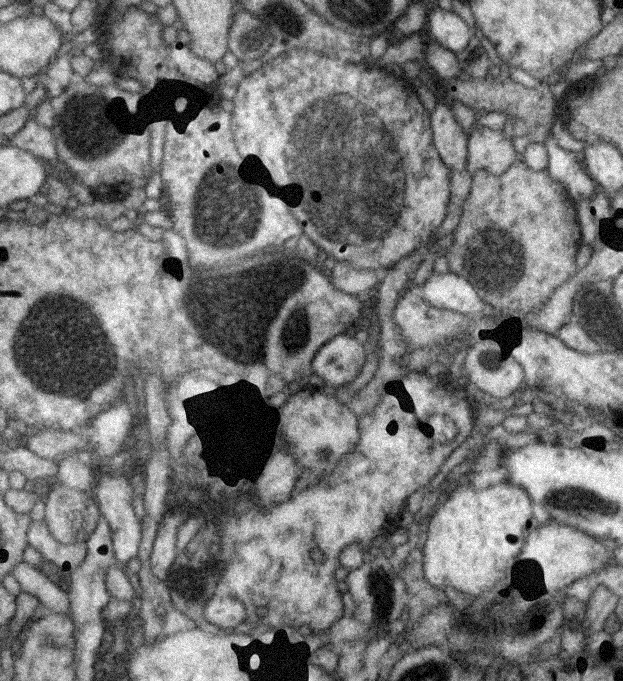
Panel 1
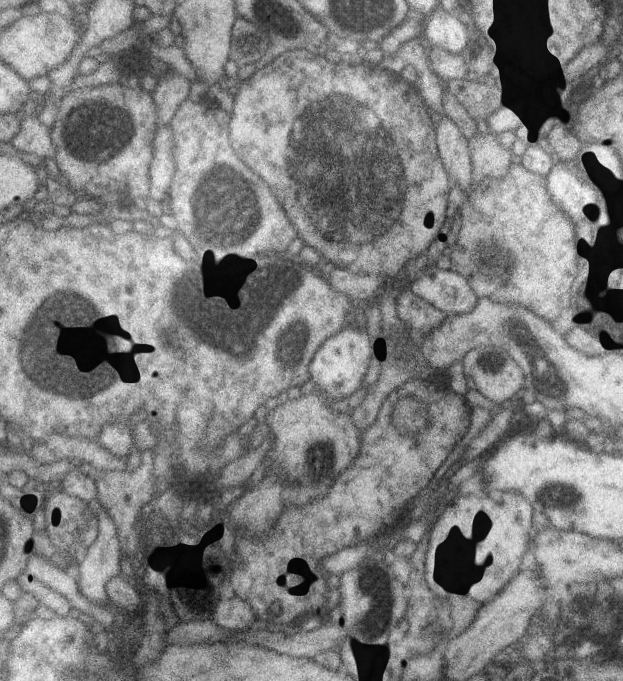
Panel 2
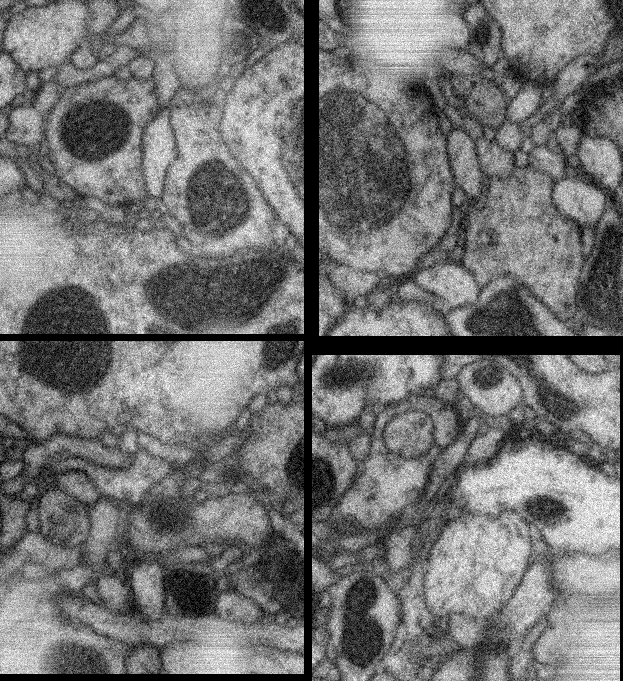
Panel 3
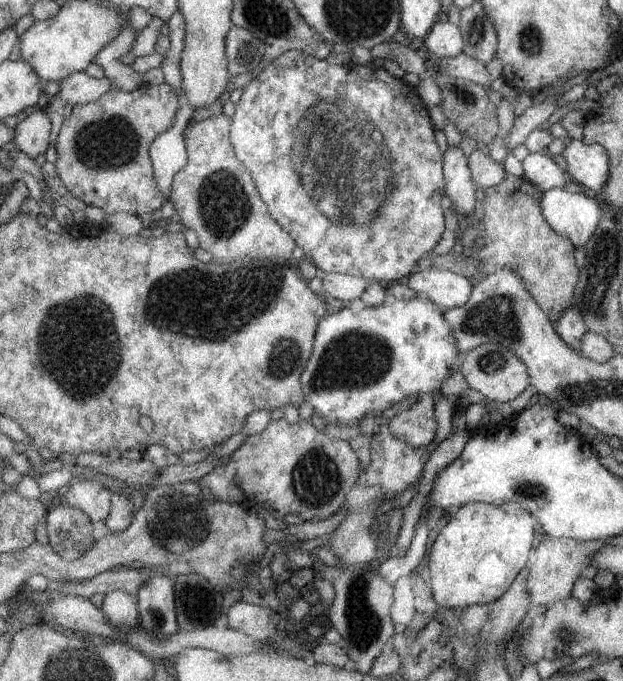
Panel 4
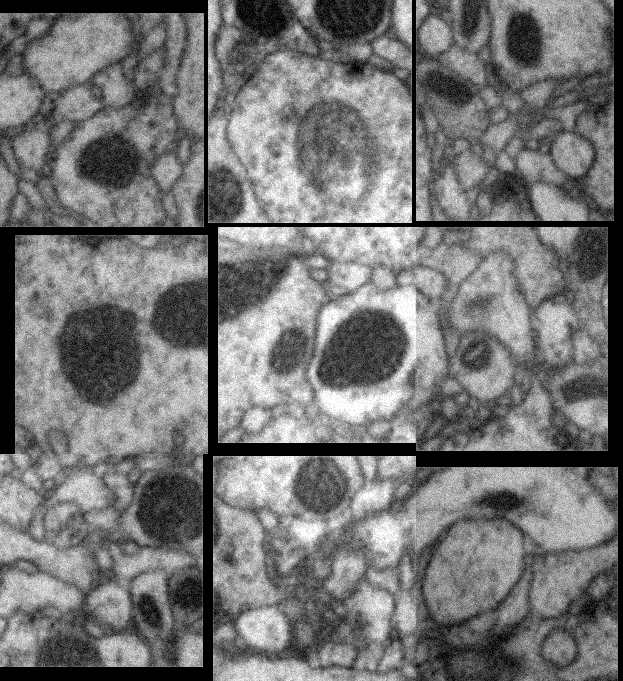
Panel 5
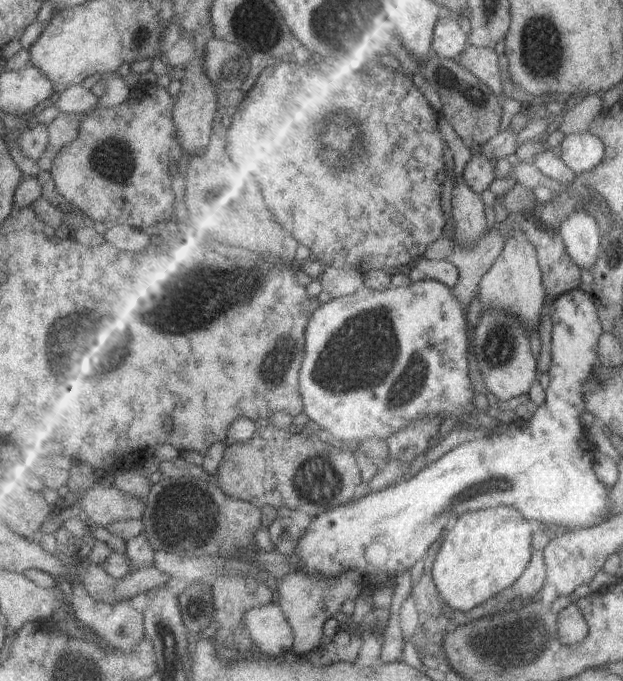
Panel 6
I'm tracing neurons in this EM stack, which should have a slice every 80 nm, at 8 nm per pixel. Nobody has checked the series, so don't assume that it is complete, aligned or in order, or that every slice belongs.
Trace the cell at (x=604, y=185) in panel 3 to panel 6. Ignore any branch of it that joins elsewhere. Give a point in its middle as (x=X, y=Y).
(x=582, y=152)

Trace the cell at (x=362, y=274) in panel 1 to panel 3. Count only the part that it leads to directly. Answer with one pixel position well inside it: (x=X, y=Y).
(x=352, y=283)

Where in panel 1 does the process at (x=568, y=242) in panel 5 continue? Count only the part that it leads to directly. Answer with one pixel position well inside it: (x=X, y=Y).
(x=562, y=167)

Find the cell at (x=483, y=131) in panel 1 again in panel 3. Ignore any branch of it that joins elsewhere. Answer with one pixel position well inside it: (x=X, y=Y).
(x=496, y=164)

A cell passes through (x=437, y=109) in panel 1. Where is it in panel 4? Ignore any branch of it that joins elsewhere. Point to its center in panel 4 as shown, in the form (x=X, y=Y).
(x=460, y=189)

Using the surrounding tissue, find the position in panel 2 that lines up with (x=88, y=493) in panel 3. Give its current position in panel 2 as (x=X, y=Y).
(x=96, y=500)

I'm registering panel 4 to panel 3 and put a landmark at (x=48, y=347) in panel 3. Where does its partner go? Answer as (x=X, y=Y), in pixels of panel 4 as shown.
(x=56, y=354)

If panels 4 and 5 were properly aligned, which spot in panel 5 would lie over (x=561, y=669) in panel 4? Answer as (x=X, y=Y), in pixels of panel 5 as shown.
(x=556, y=680)

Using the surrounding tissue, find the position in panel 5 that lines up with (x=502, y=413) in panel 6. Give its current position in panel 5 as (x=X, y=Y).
(x=481, y=417)

